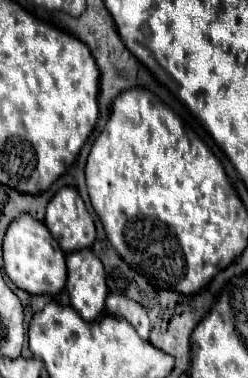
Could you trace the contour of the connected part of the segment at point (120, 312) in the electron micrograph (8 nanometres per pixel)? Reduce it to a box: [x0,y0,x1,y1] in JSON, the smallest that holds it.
[105,294,151,340]

